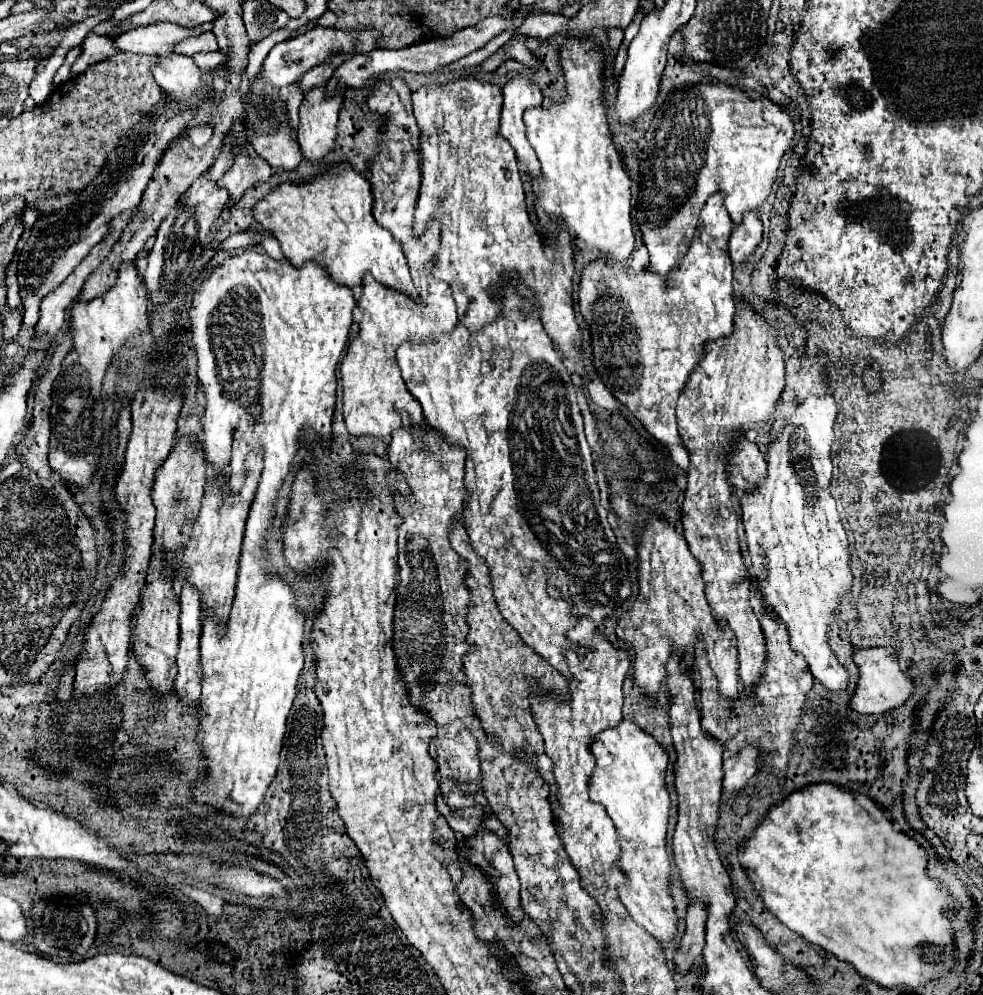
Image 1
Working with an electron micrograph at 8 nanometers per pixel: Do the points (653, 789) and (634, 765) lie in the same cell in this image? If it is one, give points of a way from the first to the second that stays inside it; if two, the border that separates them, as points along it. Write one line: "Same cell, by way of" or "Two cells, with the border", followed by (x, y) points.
Same cell, by way of (652, 774)

